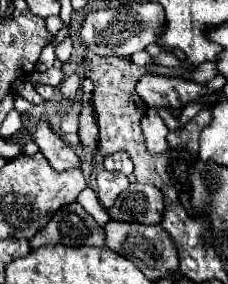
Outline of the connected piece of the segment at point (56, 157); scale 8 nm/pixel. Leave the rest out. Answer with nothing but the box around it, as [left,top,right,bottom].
[33,119,81,173]

